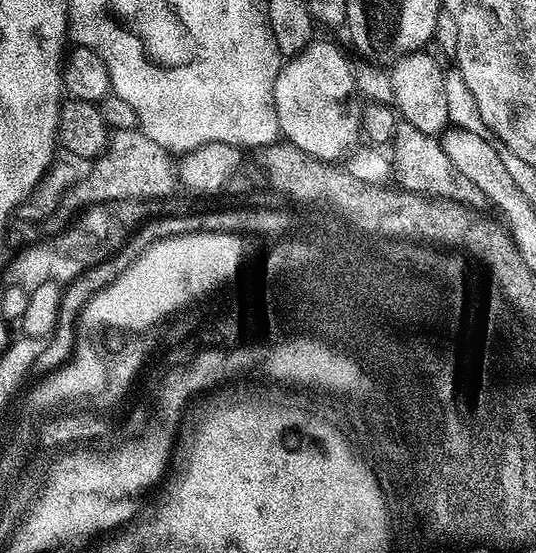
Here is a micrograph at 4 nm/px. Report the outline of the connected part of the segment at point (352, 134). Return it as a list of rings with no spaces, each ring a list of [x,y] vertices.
[[[321,37],[315,38],[299,55],[289,56],[278,70],[274,85],[274,108],[281,138],[317,159],[341,160],[347,154],[345,151],[360,139],[359,112],[350,104],[350,98],[355,95],[351,62],[346,61],[345,55],[336,44]]]

